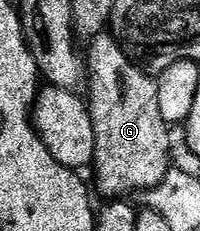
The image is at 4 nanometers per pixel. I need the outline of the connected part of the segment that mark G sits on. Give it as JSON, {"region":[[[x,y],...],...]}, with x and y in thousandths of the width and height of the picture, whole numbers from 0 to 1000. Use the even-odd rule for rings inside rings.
{"region":[[[500,147],[450,177],[430,199],[435,242],[425,225],[425,329],[445,351],[455,346],[455,433],[445,416],[445,463],[455,476],[455,528],[465,537],[465,597],[475,602],[475,688],[465,697],[465,732],[475,727],[475,762],[495,775],[495,831],[515,857],[575,857],[600,840],[635,840],[615,831],[655,831],[670,814],[690,823],[730,823],[755,814],[770,797],[795,797],[805,771],[825,771],[825,753],[845,740],[845,714],[855,693],[855,623],[835,610],[835,571],[845,571],[845,545],[805,511],[805,485],[785,459],[785,390],[775,385],[780,351],[750,346],[685,281],[670,277],[660,247],[640,229],[615,221],[615,203],[595,195],[590,173],[550,147]]]}

